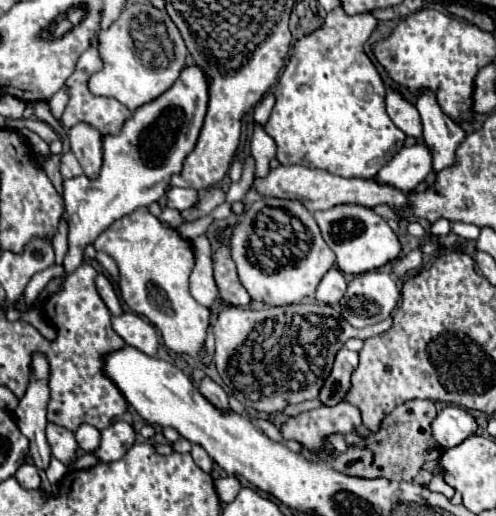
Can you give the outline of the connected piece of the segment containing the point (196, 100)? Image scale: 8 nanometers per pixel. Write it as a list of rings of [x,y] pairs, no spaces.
[[[198,66],[184,68],[178,80],[156,100],[138,106],[122,124],[118,134],[106,134],[102,140],[104,162],[98,178],[78,176],[64,180],[64,202],[68,216],[68,252],[64,256],[64,274],[52,278],[40,292],[40,302],[62,290],[66,274],[72,274],[84,262],[84,248],[92,244],[112,222],[132,214],[140,206],[150,206],[160,200],[170,184],[170,178],[182,170],[184,158],[194,148],[194,142],[206,116],[208,94],[206,76]]]

